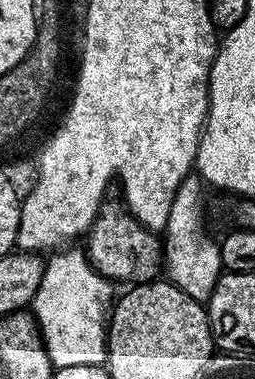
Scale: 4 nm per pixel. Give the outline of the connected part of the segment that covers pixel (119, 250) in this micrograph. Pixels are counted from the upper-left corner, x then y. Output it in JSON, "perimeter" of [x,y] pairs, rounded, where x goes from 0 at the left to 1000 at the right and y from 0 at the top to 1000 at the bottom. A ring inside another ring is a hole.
{"perimeter":[[[467,525],[396,538],[376,583],[337,615],[337,668],[361,704],[420,739],[518,739],[522,752],[573,749],[635,718],[635,644],[616,615],[553,596]]]}

